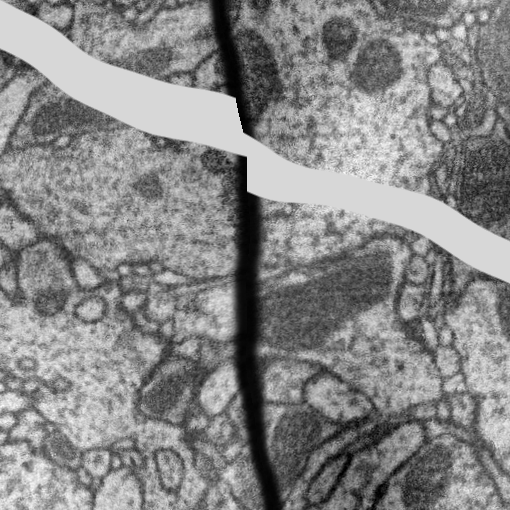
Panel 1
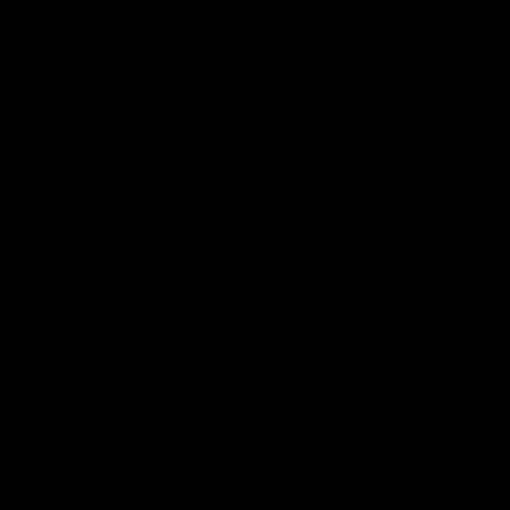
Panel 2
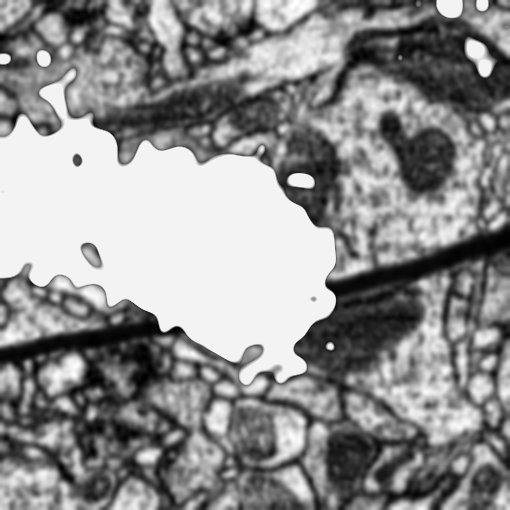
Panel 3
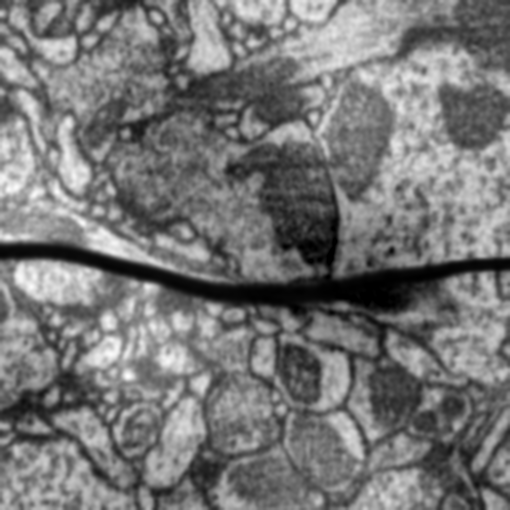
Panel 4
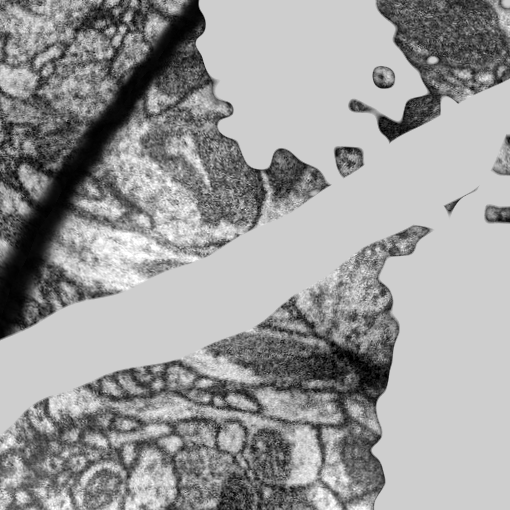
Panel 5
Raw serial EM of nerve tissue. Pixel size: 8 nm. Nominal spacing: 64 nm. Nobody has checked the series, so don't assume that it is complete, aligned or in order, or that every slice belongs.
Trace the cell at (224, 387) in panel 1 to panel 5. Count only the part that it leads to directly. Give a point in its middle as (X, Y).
(230, 435)

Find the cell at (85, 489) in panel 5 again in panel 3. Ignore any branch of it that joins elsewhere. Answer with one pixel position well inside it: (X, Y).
(90, 492)

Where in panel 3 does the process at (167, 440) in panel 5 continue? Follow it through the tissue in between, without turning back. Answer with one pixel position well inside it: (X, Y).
(150, 456)

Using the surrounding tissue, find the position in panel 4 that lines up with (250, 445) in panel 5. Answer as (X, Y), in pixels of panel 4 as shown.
(279, 372)

